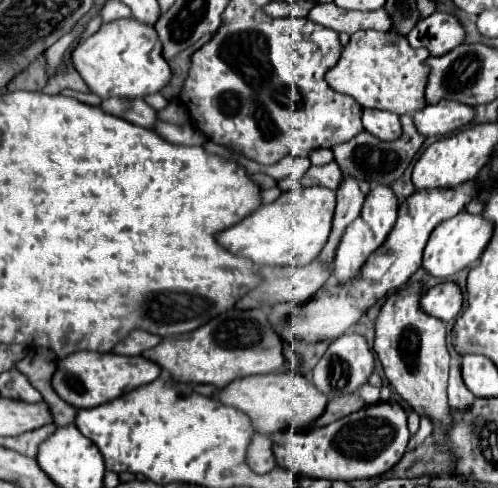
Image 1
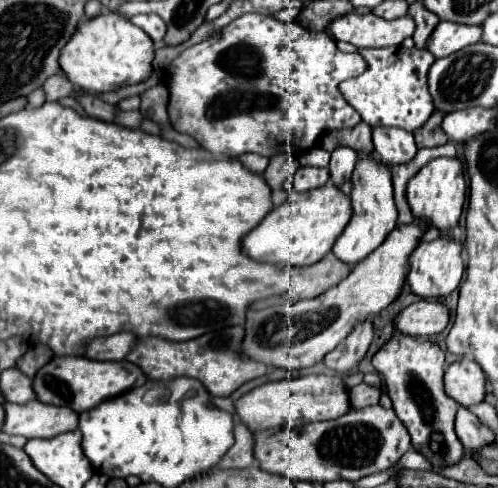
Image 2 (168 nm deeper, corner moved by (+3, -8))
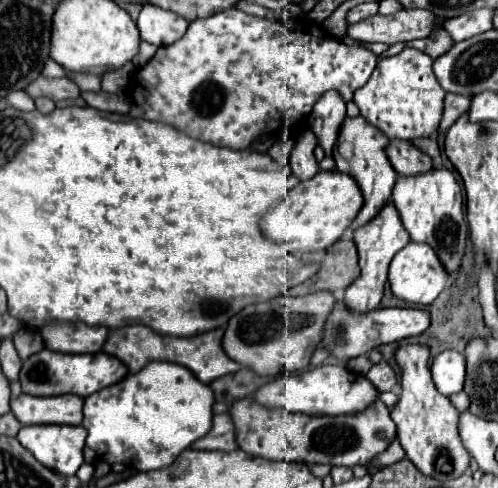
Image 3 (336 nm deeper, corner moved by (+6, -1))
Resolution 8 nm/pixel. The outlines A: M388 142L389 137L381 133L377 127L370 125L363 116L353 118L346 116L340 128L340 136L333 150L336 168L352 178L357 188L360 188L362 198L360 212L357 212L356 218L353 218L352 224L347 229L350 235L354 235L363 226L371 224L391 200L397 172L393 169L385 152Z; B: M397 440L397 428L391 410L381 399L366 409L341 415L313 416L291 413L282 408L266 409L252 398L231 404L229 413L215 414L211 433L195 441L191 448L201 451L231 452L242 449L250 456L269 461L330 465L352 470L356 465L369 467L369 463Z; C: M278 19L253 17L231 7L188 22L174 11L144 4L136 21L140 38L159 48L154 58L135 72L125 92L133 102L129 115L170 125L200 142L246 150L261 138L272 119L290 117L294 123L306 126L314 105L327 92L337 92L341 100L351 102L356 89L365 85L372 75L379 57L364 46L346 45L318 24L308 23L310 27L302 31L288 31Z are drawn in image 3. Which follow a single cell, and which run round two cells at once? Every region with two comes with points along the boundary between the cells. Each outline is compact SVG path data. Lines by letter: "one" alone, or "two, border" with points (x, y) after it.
A: one
B: two, border (229, 413), (235, 430), (235, 441), (239, 447)
C: two, border (189, 22), (185, 32), (179, 38), (159, 48)

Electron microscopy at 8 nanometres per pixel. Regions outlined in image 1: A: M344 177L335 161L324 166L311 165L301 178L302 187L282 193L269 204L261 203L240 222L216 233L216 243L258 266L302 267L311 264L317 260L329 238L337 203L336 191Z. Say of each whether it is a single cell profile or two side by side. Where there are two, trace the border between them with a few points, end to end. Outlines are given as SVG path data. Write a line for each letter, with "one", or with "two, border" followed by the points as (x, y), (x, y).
A: two, border (302, 186), (322, 185), (335, 193)

